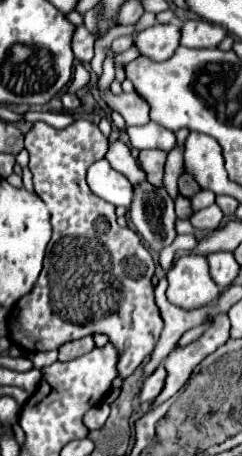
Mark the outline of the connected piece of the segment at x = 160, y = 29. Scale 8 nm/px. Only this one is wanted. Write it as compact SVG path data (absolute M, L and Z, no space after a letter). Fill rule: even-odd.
M156 23L144 29L136 41L140 55L146 55L154 61L166 61L180 45L180 27L174 23Z

